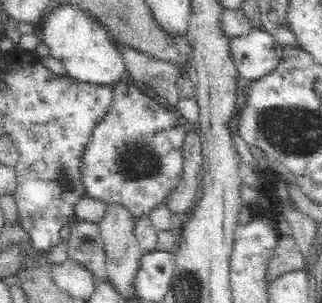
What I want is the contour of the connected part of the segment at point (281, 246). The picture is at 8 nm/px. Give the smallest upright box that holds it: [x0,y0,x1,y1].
[268,229,305,281]

